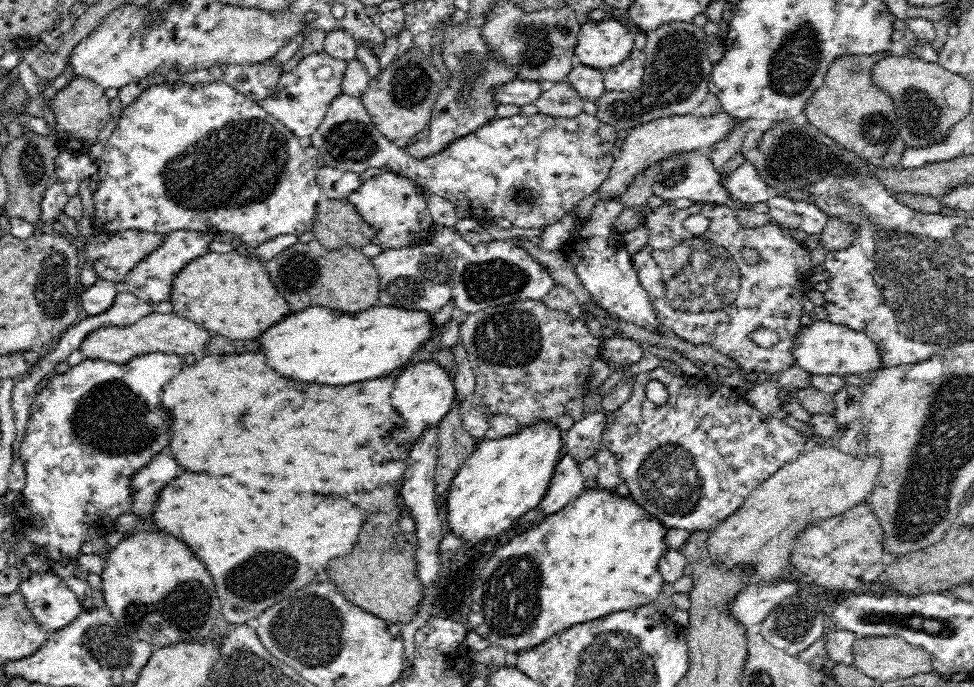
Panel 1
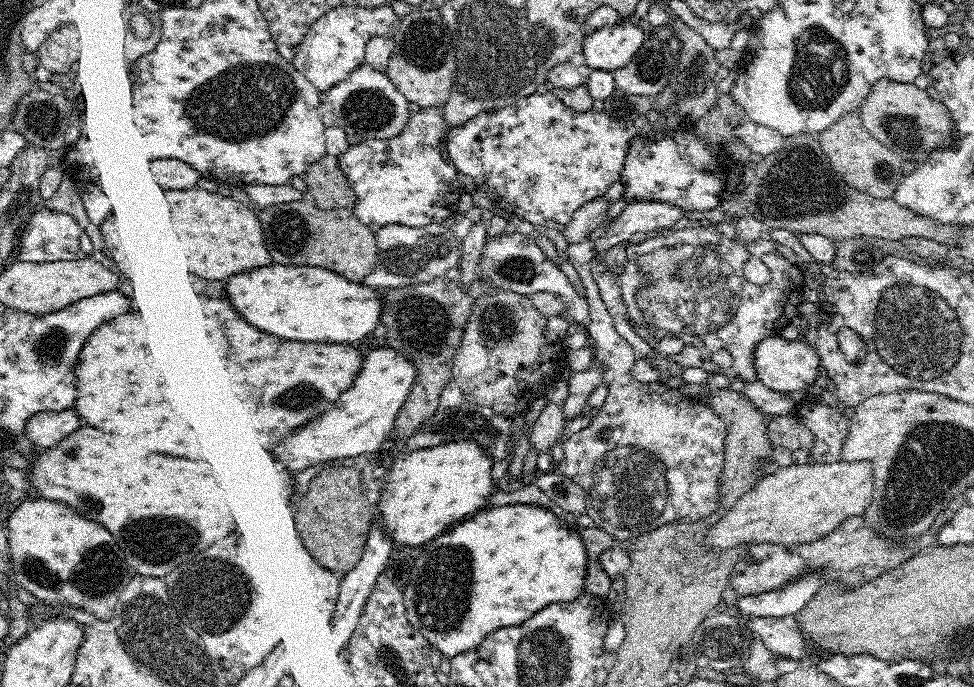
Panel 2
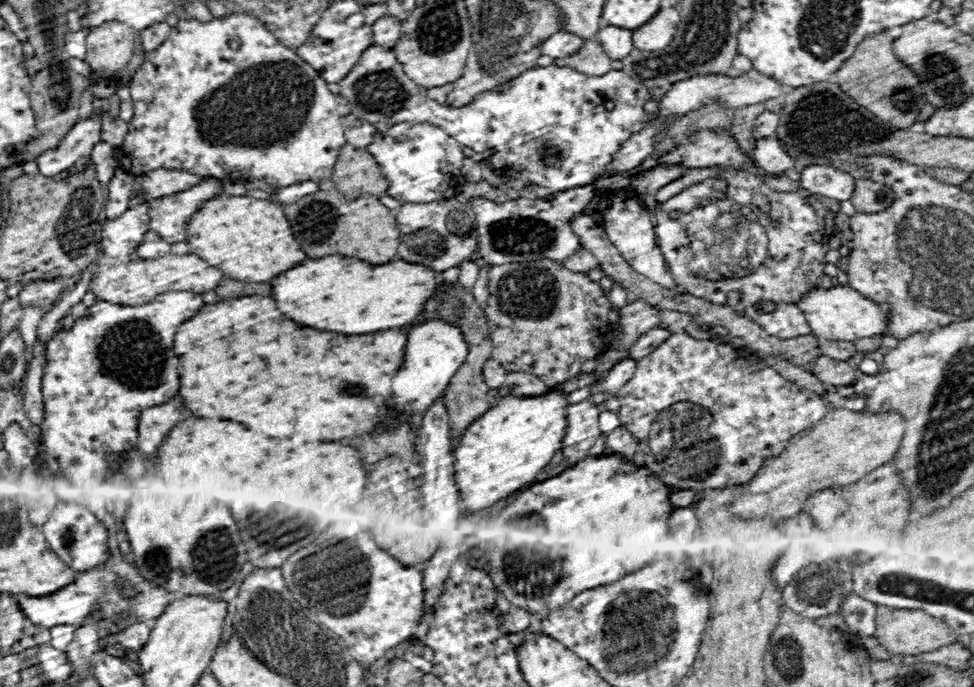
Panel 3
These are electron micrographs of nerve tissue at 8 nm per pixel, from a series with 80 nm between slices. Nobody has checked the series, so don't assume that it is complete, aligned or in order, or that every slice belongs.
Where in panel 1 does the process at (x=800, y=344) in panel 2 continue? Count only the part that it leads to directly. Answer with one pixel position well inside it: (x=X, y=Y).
(x=825, y=349)

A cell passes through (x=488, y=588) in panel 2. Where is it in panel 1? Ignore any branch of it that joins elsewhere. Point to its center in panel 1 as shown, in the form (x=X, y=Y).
(x=600, y=557)

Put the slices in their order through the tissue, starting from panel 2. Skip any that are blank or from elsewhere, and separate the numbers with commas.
2, 3, 1

